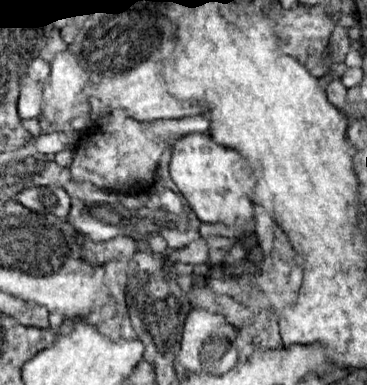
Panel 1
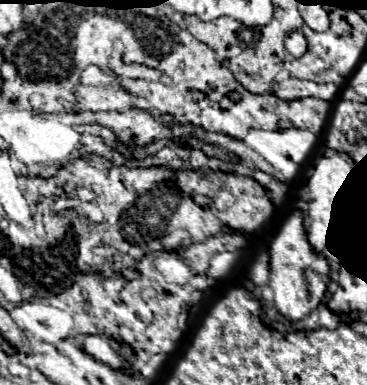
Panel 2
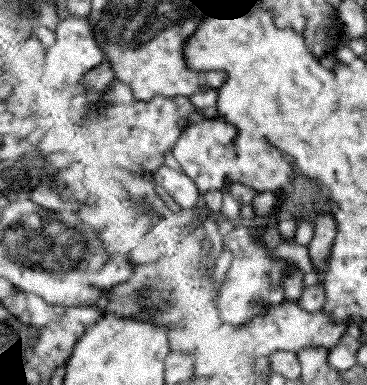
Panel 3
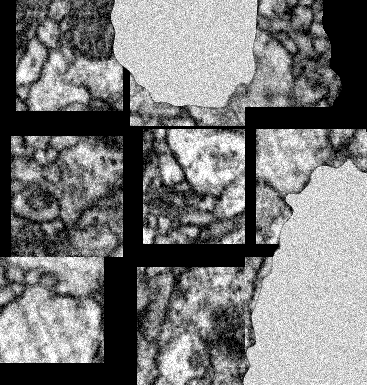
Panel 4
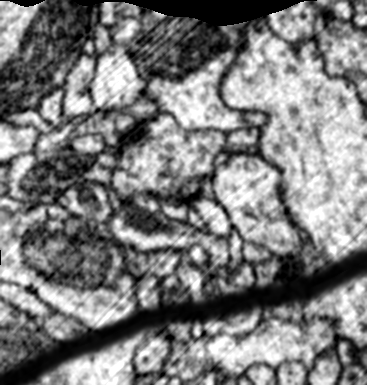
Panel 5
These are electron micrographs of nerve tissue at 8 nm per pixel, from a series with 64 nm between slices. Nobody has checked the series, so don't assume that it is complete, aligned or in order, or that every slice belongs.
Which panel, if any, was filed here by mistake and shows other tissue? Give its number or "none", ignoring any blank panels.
2

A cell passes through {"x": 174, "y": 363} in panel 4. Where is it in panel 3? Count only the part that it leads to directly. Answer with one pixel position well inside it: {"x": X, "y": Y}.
{"x": 254, "y": 281}

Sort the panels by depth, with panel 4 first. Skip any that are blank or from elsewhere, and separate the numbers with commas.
4, 1, 5, 3

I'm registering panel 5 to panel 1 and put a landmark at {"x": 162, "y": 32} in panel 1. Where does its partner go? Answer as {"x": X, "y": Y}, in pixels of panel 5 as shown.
{"x": 212, "y": 41}

